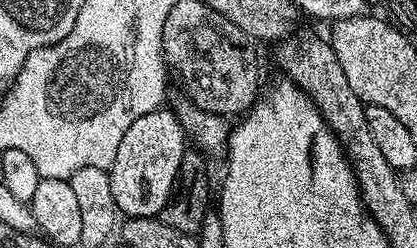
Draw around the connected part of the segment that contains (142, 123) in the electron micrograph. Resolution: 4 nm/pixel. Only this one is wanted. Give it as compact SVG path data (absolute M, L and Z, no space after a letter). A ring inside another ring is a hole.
M162 106L156 112L143 114L123 134L123 142L119 142L119 151L115 153L115 162L107 169L111 178L111 194L117 203L118 213L130 216L156 216L160 217L163 206L173 189L173 183L179 170L179 162L187 151L187 133L181 129L177 121L176 111Z

